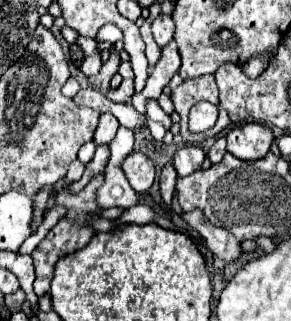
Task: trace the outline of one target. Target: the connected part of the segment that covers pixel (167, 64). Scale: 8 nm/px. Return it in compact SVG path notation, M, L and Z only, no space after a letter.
M170 42L164 50L162 50L162 56L158 60L156 66L150 68L150 76L148 76L148 82L146 82L146 88L140 92L140 94L134 94L132 96L132 106L140 112L140 114L146 114L146 104L150 98L158 100L164 86L168 86L170 78L178 72L180 68L180 54L178 54L178 48L176 48L176 42Z

